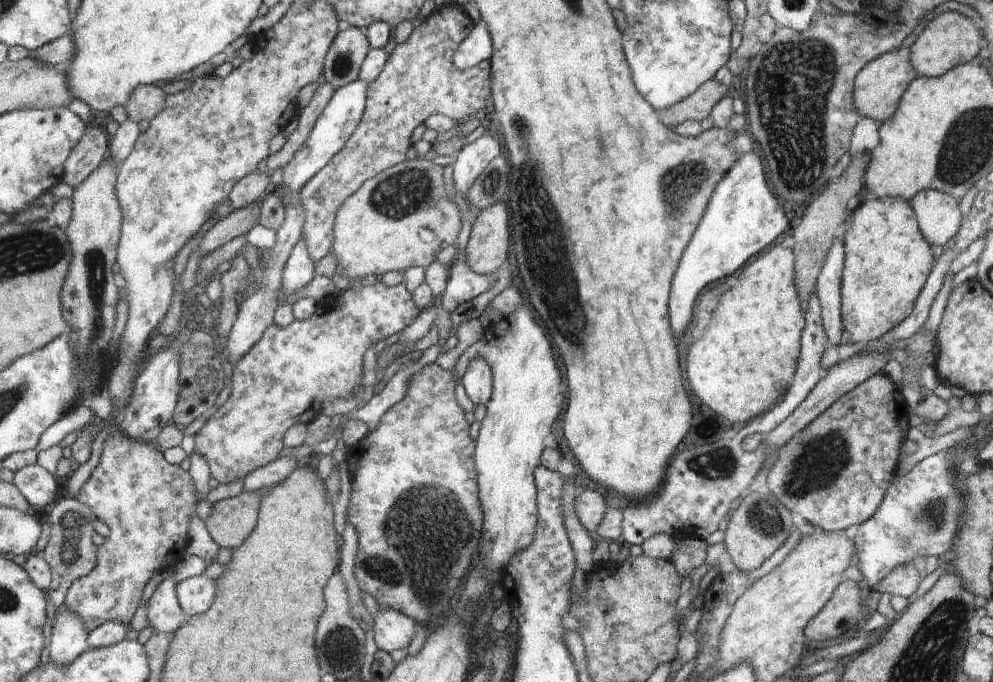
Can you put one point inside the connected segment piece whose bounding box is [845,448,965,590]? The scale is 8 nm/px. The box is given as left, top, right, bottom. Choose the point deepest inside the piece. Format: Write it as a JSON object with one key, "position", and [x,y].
{"position":[918,516]}

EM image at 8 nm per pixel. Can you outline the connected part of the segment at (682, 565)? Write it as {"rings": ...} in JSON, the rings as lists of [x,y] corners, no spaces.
{"rings":[[[694,537],[682,538],[680,540],[679,547],[672,555],[672,562],[680,578],[690,576],[696,568],[704,564],[706,547],[708,545],[705,540]]]}

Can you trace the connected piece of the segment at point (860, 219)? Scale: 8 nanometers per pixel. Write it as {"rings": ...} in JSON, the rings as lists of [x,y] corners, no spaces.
{"rings":[[[900,197],[864,199],[842,224],[844,268],[841,317],[846,340],[869,343],[883,337],[912,312],[936,258],[920,232],[914,209]]]}

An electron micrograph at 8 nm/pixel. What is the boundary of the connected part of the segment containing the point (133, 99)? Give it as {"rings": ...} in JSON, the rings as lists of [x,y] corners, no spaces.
{"rings":[[[159,84],[138,85],[124,106],[128,118],[138,124],[144,118],[157,117],[164,108],[166,95]]]}

